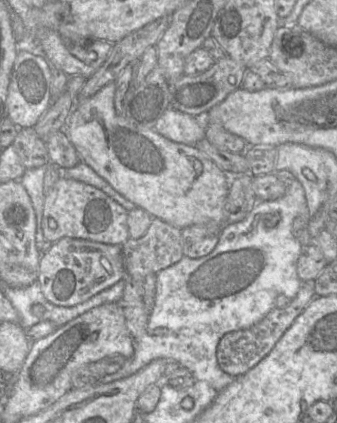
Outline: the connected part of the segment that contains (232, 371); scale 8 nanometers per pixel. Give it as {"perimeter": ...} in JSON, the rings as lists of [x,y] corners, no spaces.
{"perimeter":[[[313,281],[303,282],[297,295],[287,307],[282,309],[275,307],[260,322],[248,329],[226,333],[217,346],[217,360],[220,368],[233,377],[248,372],[271,352],[286,330],[315,297]]]}

